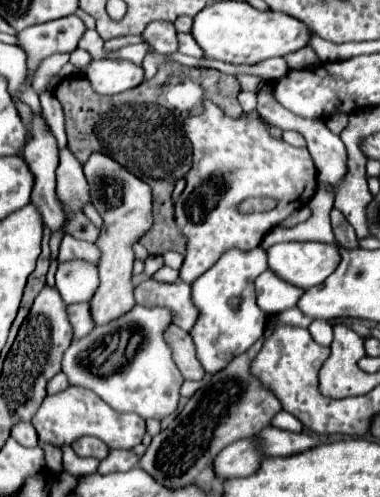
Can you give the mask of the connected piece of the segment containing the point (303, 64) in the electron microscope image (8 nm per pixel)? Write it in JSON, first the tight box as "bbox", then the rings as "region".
{"bbox":[284,46,320,70],"region":[[[304,46],[302,50],[296,50],[294,54],[286,54],[284,56],[288,68],[292,70],[308,70],[308,68],[316,68],[320,64],[320,58],[316,56],[316,52],[310,46]]]}

